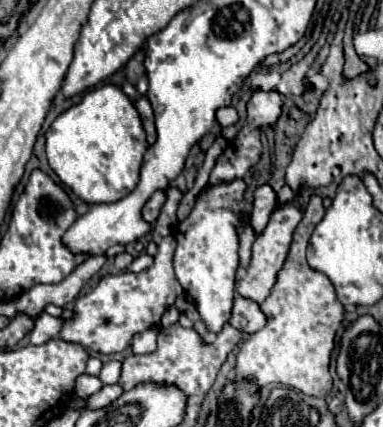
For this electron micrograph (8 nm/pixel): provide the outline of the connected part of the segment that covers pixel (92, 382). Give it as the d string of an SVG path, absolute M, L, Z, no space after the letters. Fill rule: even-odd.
M82 373L82 375L76 379L74 397L76 397L76 399L86 399L86 397L90 397L92 393L96 393L96 391L100 391L100 389L102 389L102 381L100 381L96 375Z

